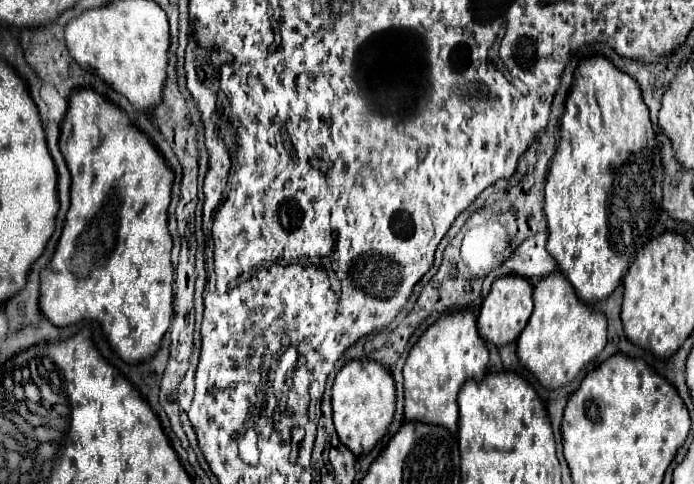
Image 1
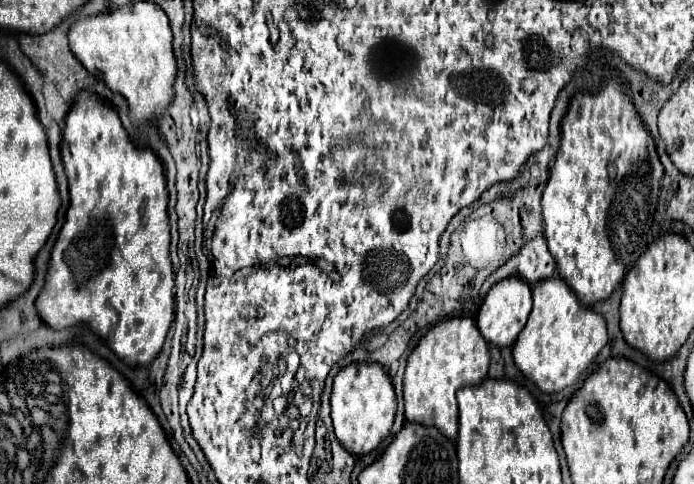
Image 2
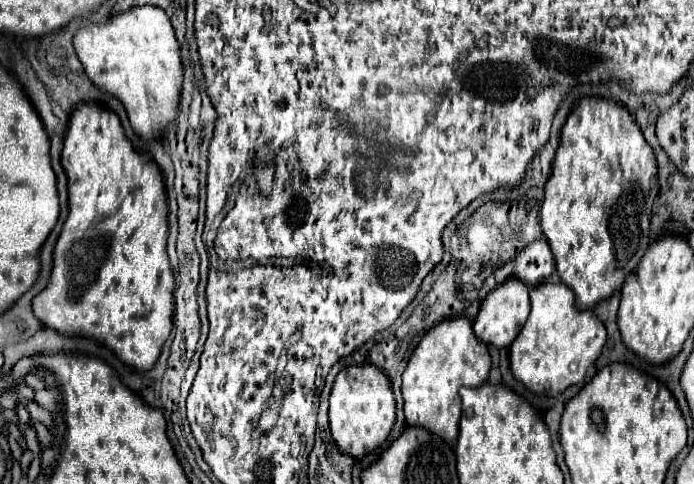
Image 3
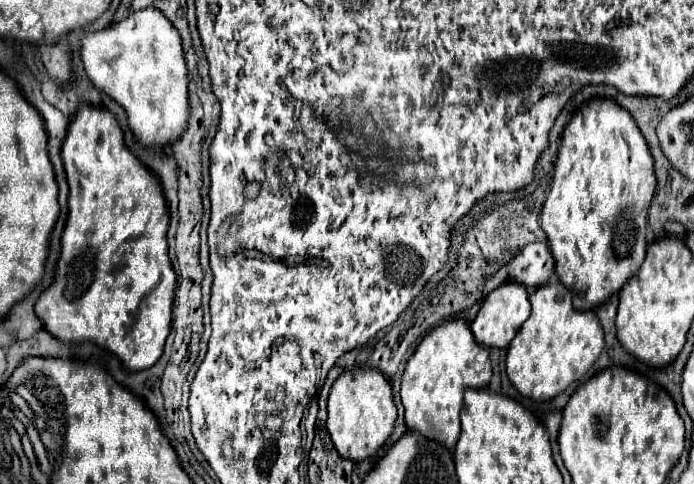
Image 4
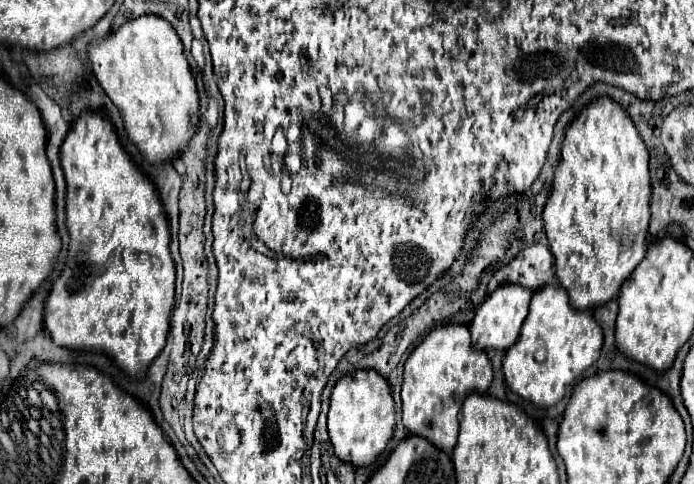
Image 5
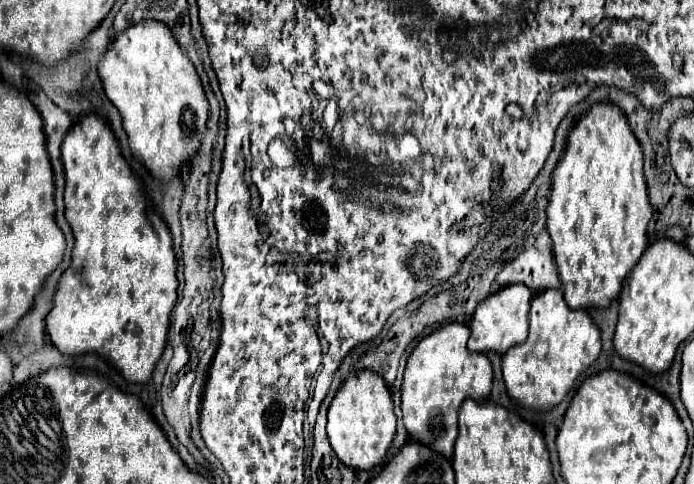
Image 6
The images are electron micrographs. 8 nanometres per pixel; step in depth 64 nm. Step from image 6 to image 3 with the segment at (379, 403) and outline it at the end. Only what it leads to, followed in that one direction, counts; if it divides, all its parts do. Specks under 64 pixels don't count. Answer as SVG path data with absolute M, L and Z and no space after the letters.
M372 364L348 366L340 370L330 392L328 418L332 438L346 456L362 458L368 452L376 450L380 444L386 442L396 422L396 404L388 376Z

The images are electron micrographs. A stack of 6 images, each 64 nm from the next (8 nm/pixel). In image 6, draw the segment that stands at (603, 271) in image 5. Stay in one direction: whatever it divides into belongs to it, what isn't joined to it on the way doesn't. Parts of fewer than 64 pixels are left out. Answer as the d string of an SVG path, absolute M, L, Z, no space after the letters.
M594 104L572 128L566 150L552 172L552 194L546 208L546 230L554 240L554 258L570 308L606 308L620 296L624 278L646 250L646 226L652 218L652 206L648 202L642 166L642 148L618 106Z

